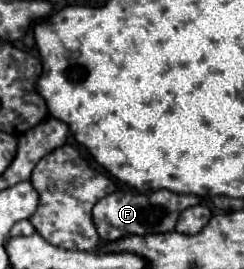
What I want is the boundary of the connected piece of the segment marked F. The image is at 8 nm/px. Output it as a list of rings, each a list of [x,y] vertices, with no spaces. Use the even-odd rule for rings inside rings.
[[[118,189],[112,195],[100,199],[92,209],[92,219],[96,231],[102,241],[116,241],[126,235],[146,235],[146,233],[166,233],[174,231],[178,215],[186,209],[196,205],[200,199],[196,195],[178,195],[166,189],[154,193],[138,193],[134,189]]]

